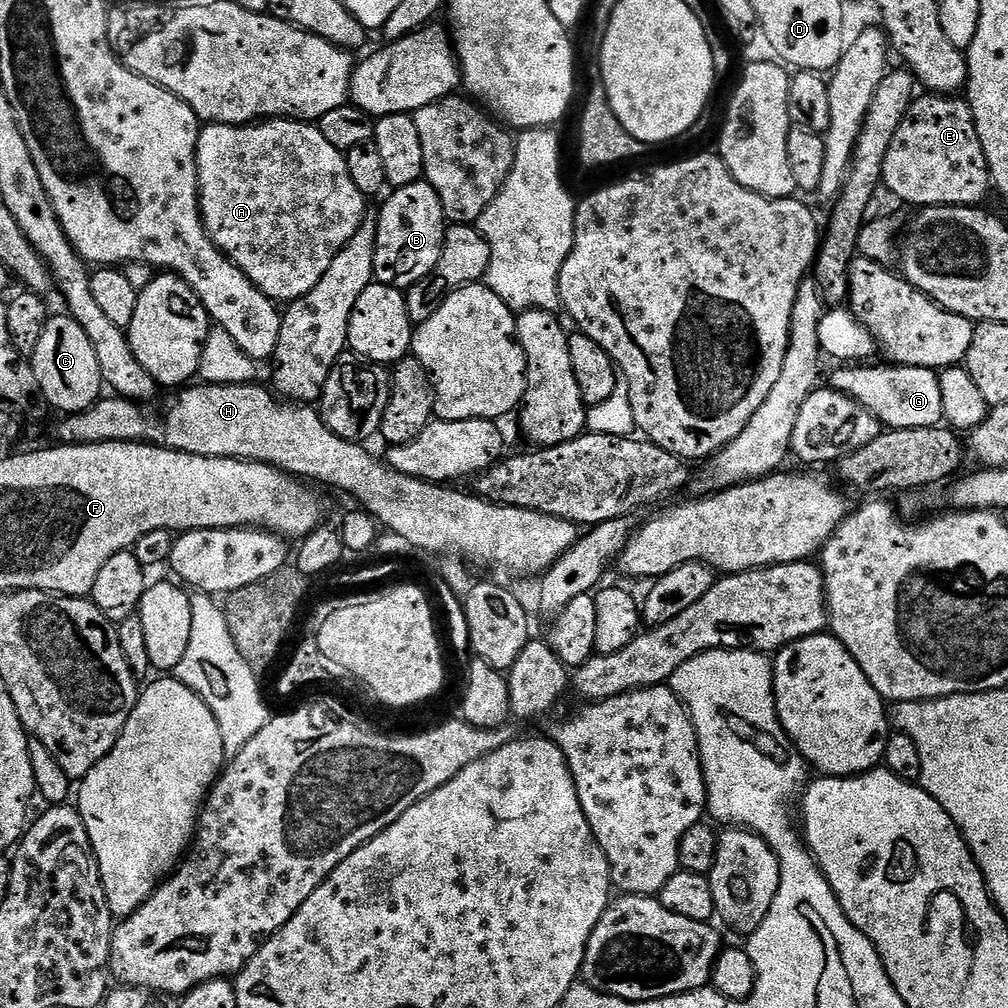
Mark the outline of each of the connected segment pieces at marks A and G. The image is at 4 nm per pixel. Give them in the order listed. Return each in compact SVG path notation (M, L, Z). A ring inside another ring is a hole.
M268 118L263 122L241 125L205 123L201 127L198 138L196 161L200 187L200 213L209 238L246 274L246 278L250 278L250 282L254 282L254 286L258 286L258 290L262 290L262 294L266 294L274 301L291 302L302 298L310 290L314 290L314 286L318 286L318 278L322 278L322 274L330 270L330 262L338 258L342 246L346 246L346 242L354 238L358 226L366 218L366 212L364 212L366 198L360 193L358 186L354 186L354 178L350 178L350 170L346 170L344 153L330 146L330 142L326 142L326 138L315 123L287 118Z
M880 362L877 368L840 366L830 380L831 387L853 396L879 418L885 429L934 428L945 423L942 408L942 386L939 375L931 368L915 368Z

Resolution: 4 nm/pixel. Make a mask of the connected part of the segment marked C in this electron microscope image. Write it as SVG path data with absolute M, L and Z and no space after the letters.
M61 314L49 319L46 330L42 330L38 350L34 350L30 363L41 397L45 401L48 399L60 414L85 412L101 399L100 388L105 387L105 382L102 370L98 370L98 354L94 354L94 346L90 338L86 338L86 330L82 330L82 326L73 316Z

